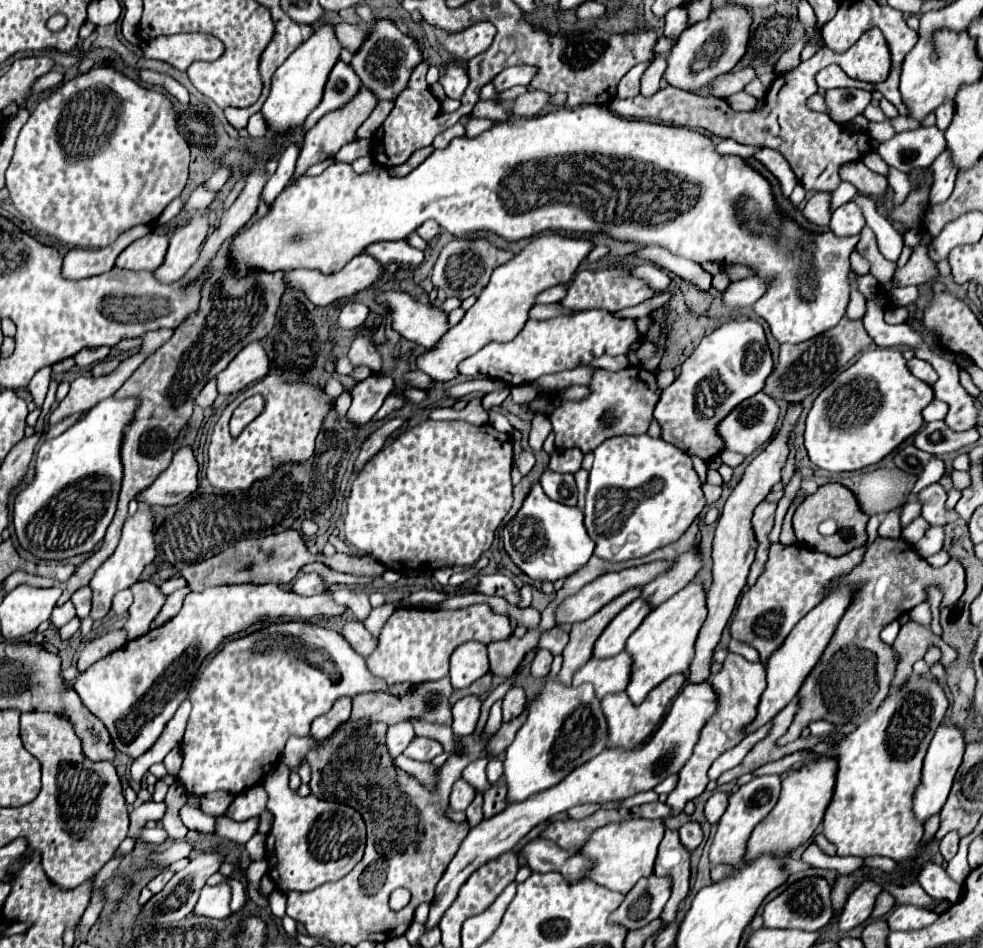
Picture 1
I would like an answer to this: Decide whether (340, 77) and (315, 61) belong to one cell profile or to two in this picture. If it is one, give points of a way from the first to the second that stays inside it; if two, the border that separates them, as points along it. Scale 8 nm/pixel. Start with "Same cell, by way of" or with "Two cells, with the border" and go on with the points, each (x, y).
Two cells, with the border (302, 128), (308, 115), (320, 104), (328, 77), (336, 63), (340, 60)

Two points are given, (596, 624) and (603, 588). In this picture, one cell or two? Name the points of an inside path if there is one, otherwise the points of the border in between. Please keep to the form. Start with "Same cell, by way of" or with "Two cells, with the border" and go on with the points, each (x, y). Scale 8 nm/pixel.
Two cells, with the border (572, 625), (586, 621), (586, 619), (600, 611), (604, 605), (613, 601), (622, 593), (628, 591), (628, 589), (639, 586), (643, 588)

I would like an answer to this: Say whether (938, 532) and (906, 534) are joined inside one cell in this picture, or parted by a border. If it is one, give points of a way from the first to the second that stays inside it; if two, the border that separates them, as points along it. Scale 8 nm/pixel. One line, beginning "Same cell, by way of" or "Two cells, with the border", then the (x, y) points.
Two cells, with the border (914, 545), (924, 537), (924, 533), (931, 526)

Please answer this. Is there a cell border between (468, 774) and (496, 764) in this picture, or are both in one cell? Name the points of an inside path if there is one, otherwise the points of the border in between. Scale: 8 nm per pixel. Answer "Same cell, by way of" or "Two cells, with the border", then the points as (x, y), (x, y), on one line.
Two cells, with the border (490, 757), (489, 763), (486, 767), (486, 777), (488, 778), (488, 781), (491, 784)

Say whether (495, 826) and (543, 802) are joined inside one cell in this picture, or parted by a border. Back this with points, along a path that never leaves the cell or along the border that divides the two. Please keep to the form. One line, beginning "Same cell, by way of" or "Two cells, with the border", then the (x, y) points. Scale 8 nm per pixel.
Same cell, by way of (519, 813)

